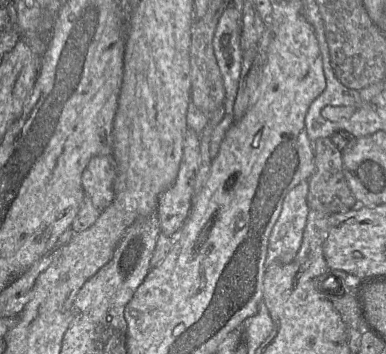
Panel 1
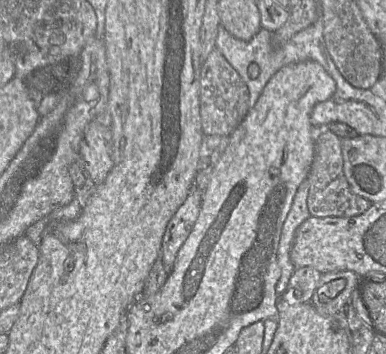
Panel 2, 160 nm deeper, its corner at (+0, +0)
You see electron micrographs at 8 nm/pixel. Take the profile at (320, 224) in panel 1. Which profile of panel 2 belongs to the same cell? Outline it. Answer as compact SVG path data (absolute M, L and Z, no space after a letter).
M311 266L295 268L286 290L279 296L292 305L311 302L320 277L321 273Z

